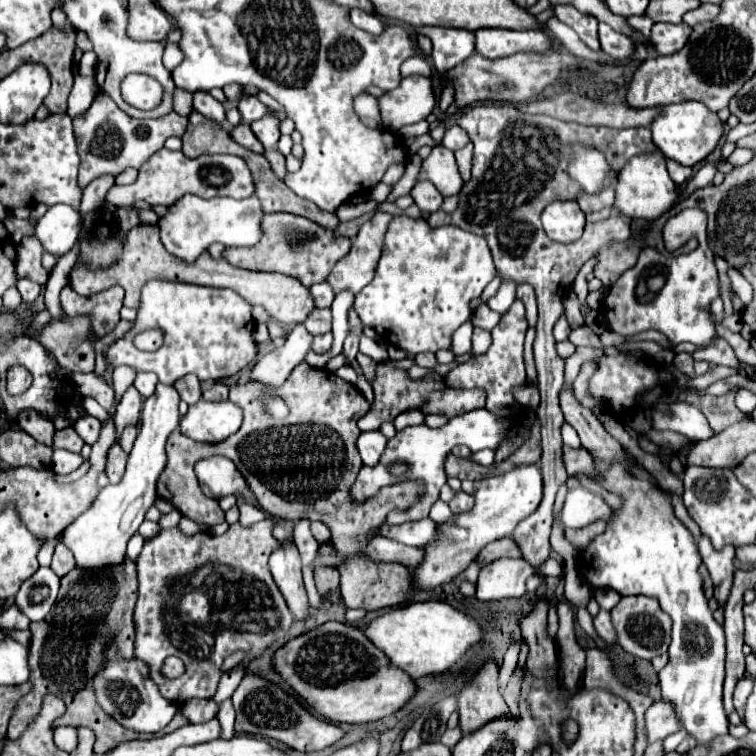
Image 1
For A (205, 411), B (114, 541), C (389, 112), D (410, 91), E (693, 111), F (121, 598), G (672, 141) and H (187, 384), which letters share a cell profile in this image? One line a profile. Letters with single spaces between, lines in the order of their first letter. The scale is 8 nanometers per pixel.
A
B
C D
E G
F
H

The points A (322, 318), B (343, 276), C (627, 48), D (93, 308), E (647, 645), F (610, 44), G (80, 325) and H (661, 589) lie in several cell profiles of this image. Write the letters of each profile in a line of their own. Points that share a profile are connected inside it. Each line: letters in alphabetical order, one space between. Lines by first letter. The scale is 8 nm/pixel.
A
B
C F
D
E
G
H

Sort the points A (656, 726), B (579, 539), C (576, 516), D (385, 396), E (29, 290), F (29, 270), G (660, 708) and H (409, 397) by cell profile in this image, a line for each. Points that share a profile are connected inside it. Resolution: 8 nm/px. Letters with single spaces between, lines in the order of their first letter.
A G
B
C
D H
E
F

